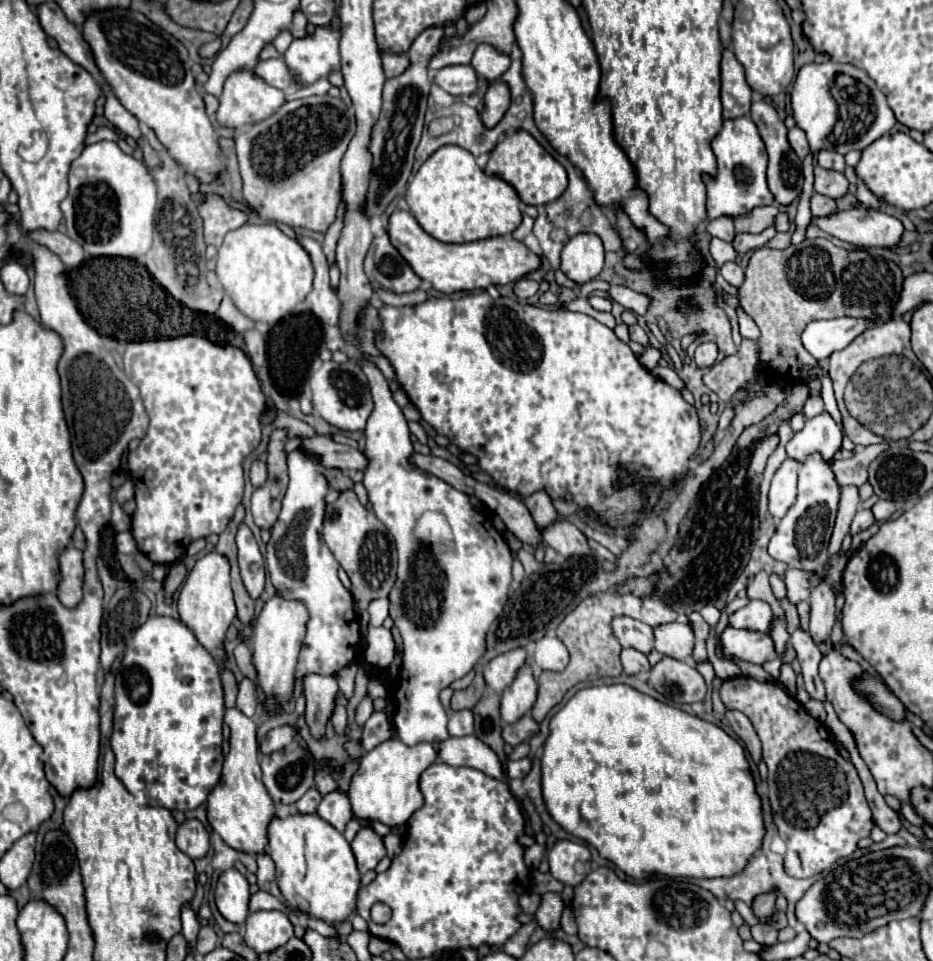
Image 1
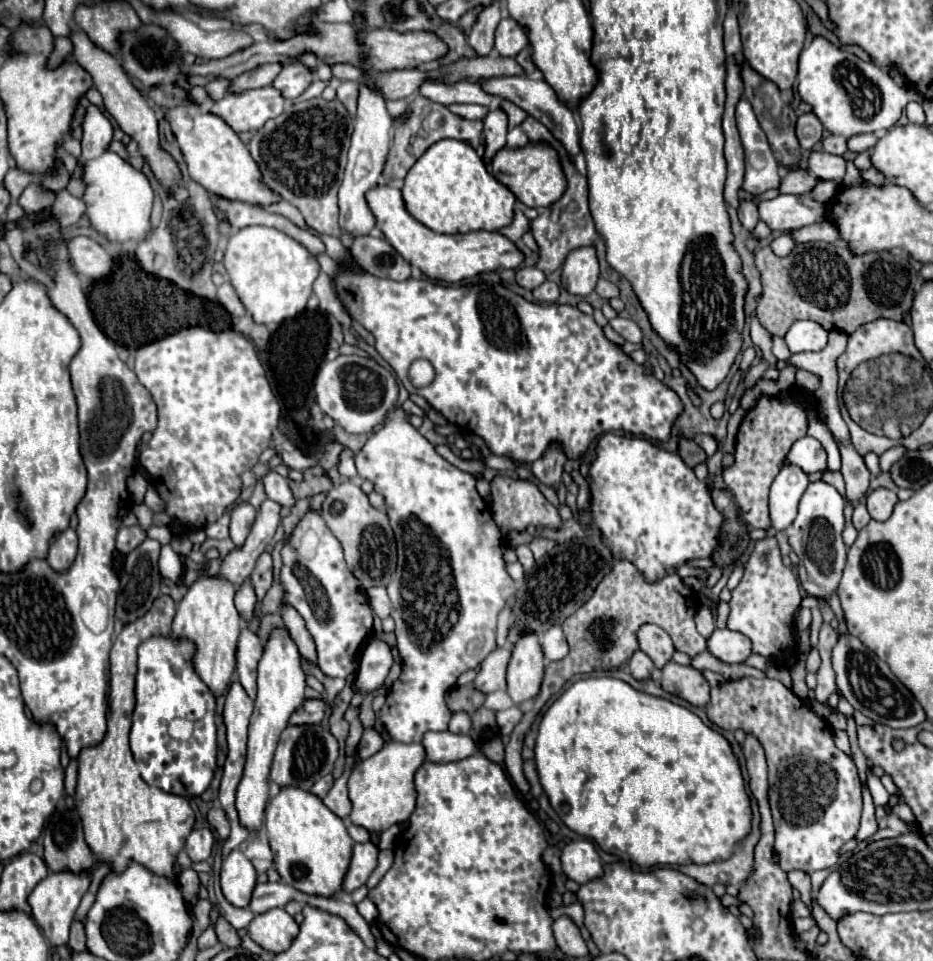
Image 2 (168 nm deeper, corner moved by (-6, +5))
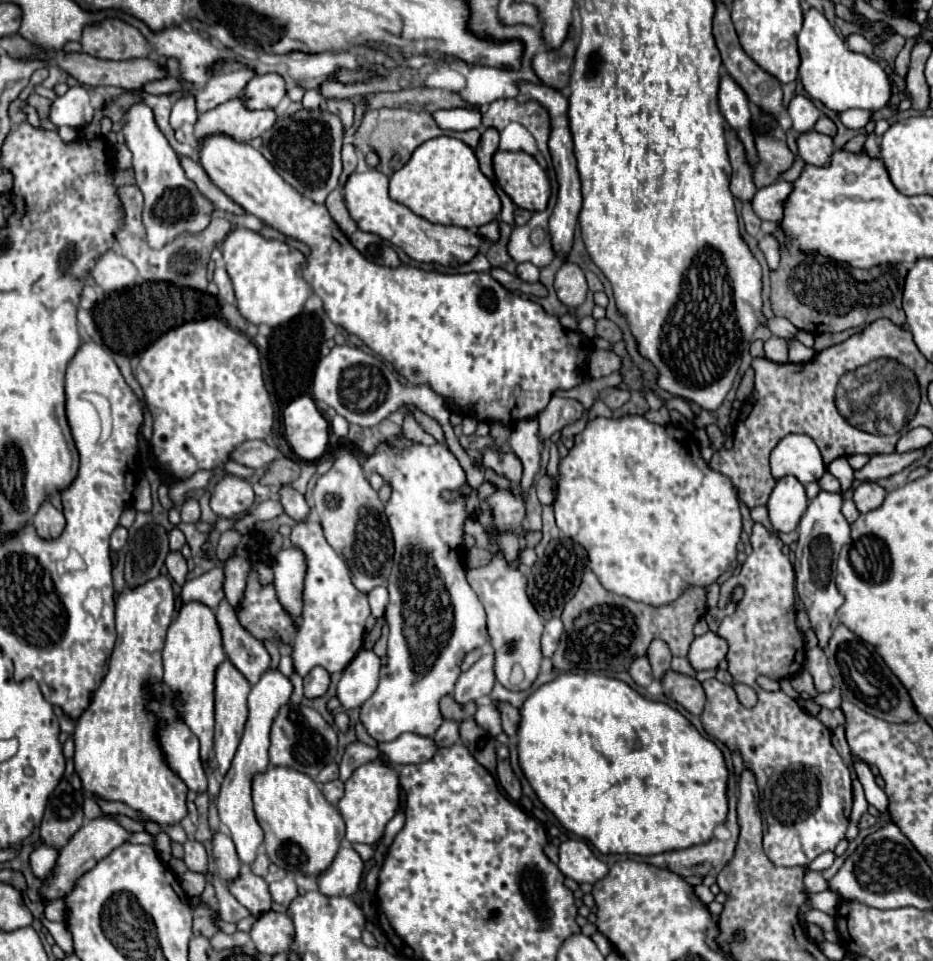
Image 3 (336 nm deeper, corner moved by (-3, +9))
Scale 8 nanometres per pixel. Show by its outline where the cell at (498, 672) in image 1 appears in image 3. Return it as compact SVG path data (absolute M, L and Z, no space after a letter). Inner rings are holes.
M493 651L485 653L469 671L461 673L453 697L457 703L467 703L467 701L477 701L483 695L489 695L493 685L495 685L495 671L493 671Z

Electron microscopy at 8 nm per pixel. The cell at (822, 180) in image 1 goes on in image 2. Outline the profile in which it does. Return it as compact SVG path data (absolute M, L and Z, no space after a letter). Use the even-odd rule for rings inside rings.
M812 151L808 165L818 179L828 179L836 183L840 183L846 173L846 161L840 155L832 155L826 151Z

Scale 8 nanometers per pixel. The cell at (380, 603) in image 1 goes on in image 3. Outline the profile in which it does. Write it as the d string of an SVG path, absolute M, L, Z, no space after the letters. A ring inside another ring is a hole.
M381 585L381 587L373 589L373 591L369 591L367 597L369 597L369 605L371 605L371 613L373 613L373 617L381 619L381 617L385 615L387 603L389 603L389 593L387 593L387 589Z

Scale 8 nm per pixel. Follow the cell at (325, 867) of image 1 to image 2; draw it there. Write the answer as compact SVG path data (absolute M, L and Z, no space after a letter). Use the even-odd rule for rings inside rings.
M282 787L268 799L266 835L274 865L286 885L308 895L332 895L340 891L340 881L344 881L344 869L348 869L354 841L342 819L334 815L320 797L300 787Z

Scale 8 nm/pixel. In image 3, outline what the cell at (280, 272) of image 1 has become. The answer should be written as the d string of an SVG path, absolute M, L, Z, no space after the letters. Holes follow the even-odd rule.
M233 227L225 237L221 251L227 273L233 281L237 307L249 323L277 327L301 313L307 297L311 295L311 285L301 275L307 259L299 249L281 239L265 239L245 227Z

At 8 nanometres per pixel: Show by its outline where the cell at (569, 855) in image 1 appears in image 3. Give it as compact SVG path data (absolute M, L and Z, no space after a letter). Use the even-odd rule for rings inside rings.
M569 839L559 847L559 869L577 883L597 883L607 875L607 865L593 855L583 839Z

